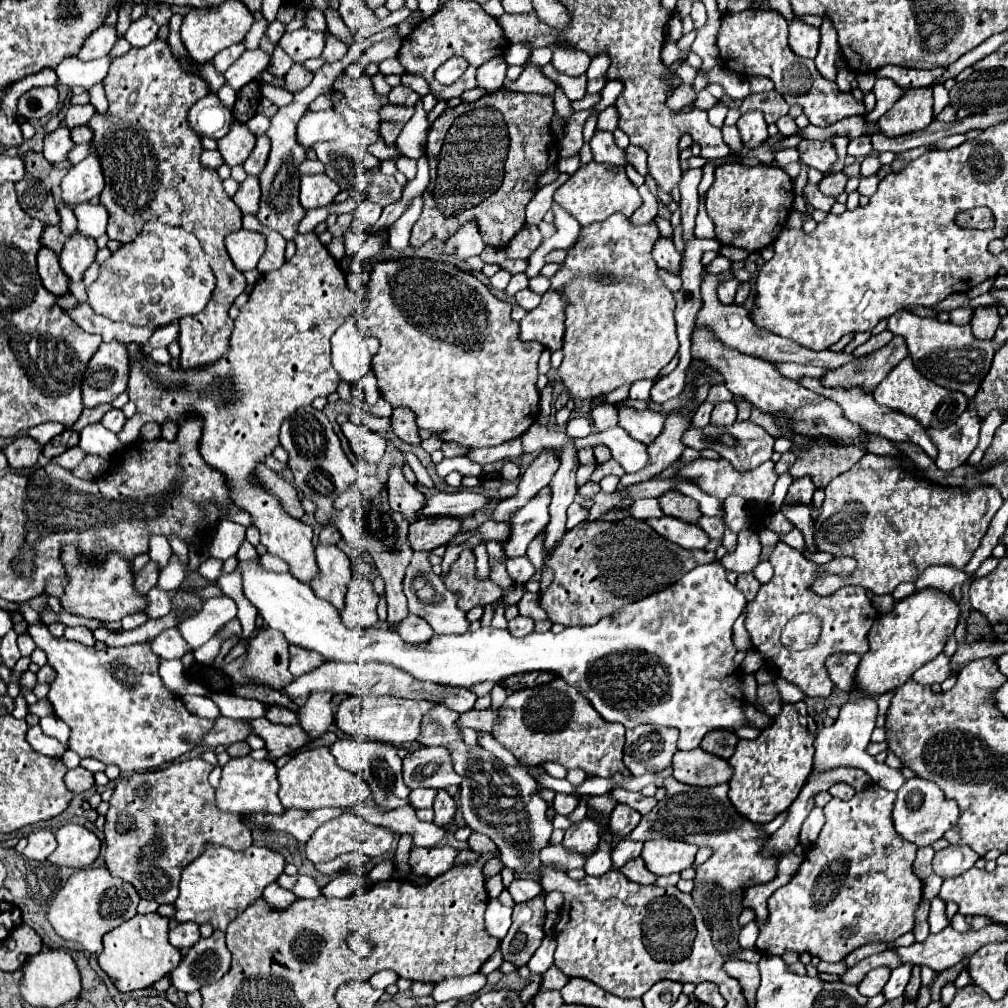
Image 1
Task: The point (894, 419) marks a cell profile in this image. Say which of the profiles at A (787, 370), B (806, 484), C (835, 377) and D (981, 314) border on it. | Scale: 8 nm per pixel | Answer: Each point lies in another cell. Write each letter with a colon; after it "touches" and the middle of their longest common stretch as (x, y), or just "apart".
A: touches (809, 376)
B: apart
C: touches (844, 387)
D: apart

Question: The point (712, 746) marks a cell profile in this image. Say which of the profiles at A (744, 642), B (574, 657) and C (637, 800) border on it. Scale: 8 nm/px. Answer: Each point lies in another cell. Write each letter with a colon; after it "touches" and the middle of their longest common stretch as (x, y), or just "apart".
A: apart
B: touches (713, 730)
C: apart

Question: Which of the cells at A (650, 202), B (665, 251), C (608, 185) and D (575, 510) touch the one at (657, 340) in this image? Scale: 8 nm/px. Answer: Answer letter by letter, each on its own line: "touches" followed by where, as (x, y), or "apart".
A: touches (637, 224)
B: touches (652, 253)
C: touches (607, 218)
D: apart

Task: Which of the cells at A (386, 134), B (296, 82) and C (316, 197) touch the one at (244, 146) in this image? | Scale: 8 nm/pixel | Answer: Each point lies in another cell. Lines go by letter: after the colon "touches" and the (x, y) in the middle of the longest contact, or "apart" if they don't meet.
A: apart
B: apart
C: apart

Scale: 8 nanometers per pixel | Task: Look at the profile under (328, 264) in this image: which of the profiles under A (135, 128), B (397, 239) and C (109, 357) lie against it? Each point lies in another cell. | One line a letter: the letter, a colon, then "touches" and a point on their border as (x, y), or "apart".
A: touches (217, 358)
B: apart
C: touches (128, 373)

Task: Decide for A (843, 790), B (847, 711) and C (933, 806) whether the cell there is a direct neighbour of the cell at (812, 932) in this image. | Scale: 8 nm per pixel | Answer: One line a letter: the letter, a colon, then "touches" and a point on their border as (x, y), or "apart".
A: touches (844, 800)
B: touches (883, 788)
C: touches (894, 825)

